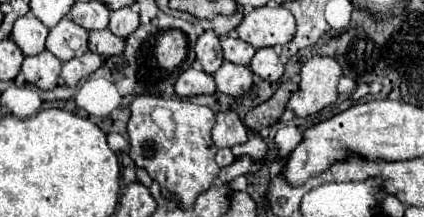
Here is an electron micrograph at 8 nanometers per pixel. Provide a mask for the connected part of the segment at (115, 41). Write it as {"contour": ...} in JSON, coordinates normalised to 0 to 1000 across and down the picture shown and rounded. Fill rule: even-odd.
{"contour":[[[257,138],[210,147],[210,230],[224,240],[224,249],[233,249],[233,258],[248,258],[248,267],[276,258],[276,249],[290,249],[295,184],[276,175]]]}

